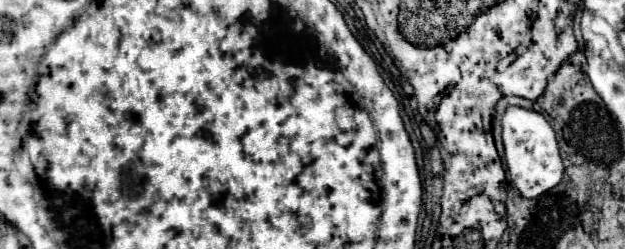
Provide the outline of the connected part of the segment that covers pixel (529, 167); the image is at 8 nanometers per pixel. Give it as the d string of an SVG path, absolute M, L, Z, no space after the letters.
M507 107L503 115L503 145L505 145L505 163L511 181L523 197L529 199L539 197L541 193L561 183L565 167L561 163L555 133L541 113L523 107Z

